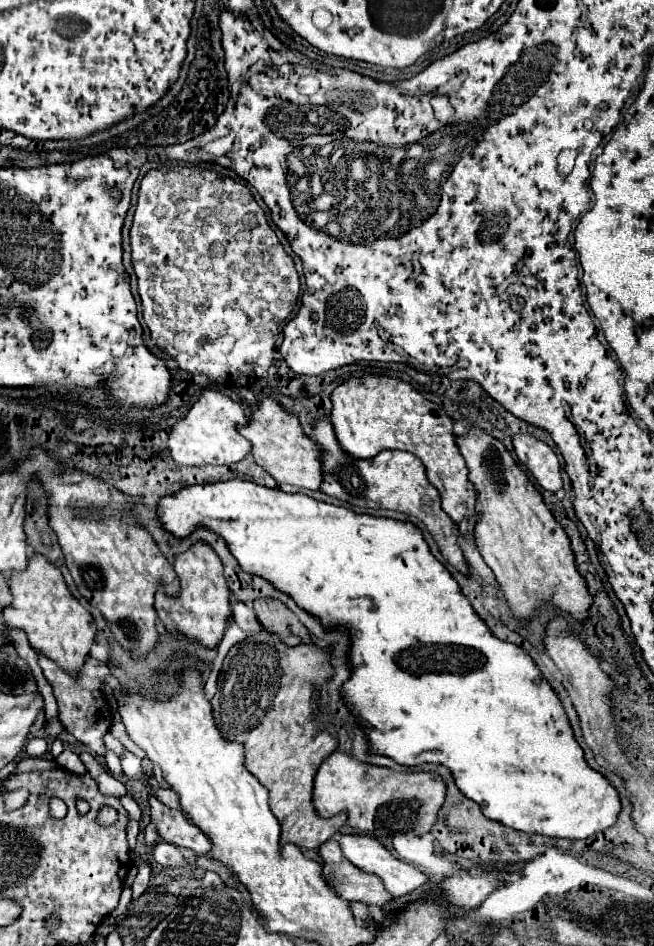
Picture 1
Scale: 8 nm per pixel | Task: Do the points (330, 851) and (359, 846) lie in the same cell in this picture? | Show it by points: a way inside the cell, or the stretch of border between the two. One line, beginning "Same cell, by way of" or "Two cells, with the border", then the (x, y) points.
Two cells, with the border (338, 837), (344, 857), (349, 859), (358, 869), (378, 875), (384, 882), (384, 887), (395, 898)

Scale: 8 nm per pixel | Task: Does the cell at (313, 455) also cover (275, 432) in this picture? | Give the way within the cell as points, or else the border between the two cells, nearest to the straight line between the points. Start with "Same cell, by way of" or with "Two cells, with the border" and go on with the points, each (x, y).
Same cell, by way of (285, 444)

